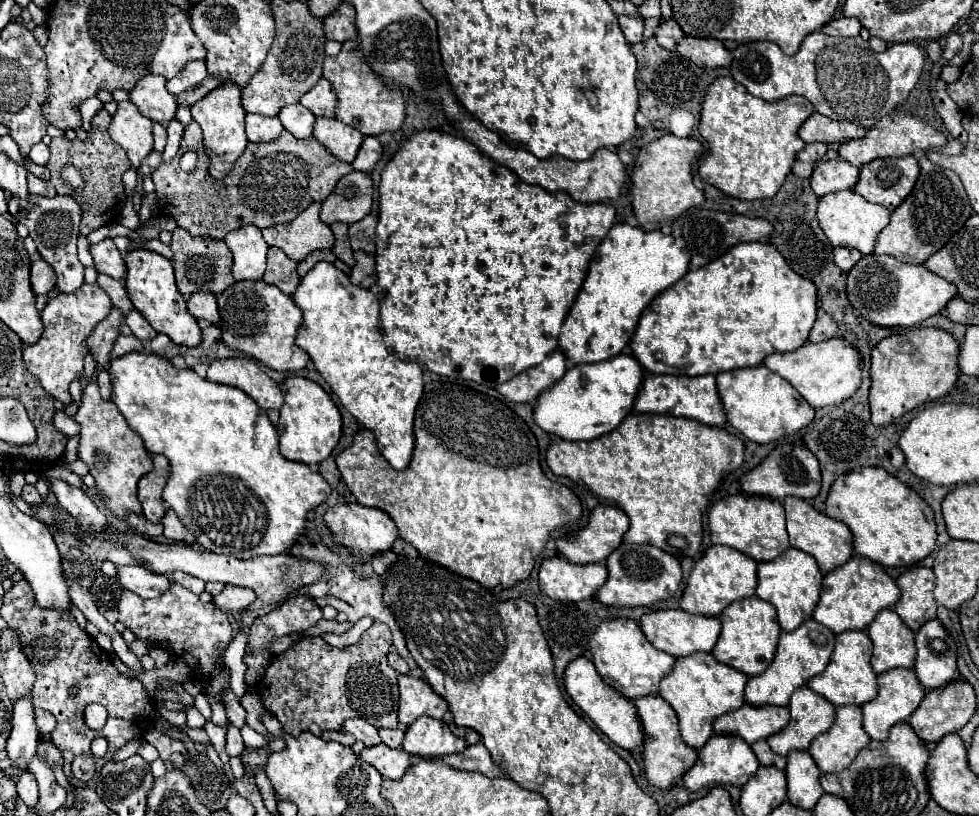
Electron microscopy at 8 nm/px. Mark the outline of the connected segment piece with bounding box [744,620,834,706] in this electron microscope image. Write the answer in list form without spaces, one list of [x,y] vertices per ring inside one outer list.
[[[808,620],[792,632],[782,632],[774,662],[758,676],[752,676],[746,684],[746,702],[752,706],[788,706],[792,690],[804,686],[812,676],[822,674],[834,652],[834,634],[816,620]]]

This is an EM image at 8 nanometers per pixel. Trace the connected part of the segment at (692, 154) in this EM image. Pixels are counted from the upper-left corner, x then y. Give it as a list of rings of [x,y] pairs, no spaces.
[[[664,134],[662,138],[642,146],[636,156],[636,168],[630,176],[632,182],[632,208],[644,230],[660,230],[662,226],[672,226],[676,218],[688,208],[700,206],[706,198],[704,192],[694,186],[692,164],[702,154],[702,144],[692,138],[678,138],[674,134]]]

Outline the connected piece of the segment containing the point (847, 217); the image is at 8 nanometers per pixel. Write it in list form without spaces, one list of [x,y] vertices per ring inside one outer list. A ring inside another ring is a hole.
[[[842,190],[842,192],[832,192],[820,198],[818,204],[818,222],[828,236],[832,246],[848,246],[856,248],[862,254],[872,254],[876,246],[876,238],[884,226],[890,222],[892,210],[866,202],[862,196],[858,196],[854,190]]]

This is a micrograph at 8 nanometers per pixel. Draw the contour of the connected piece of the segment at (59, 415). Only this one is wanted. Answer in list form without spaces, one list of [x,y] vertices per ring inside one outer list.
[[[56,412],[56,416],[54,416],[54,424],[56,424],[58,430],[64,432],[66,436],[74,436],[74,434],[80,432],[80,424],[76,424],[76,420],[70,418],[70,416],[66,416],[64,412]]]

